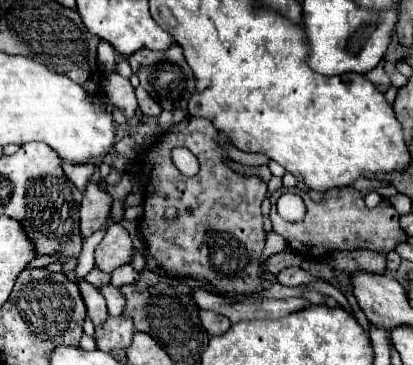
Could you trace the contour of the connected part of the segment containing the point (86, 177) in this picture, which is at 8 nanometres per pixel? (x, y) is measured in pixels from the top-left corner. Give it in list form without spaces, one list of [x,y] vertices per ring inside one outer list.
[[[63,162],[63,172],[65,172],[65,176],[75,184],[75,188],[83,192],[85,186],[89,184],[93,172],[95,172],[95,166],[93,166],[93,164],[79,166],[79,164],[71,164],[71,162]]]

